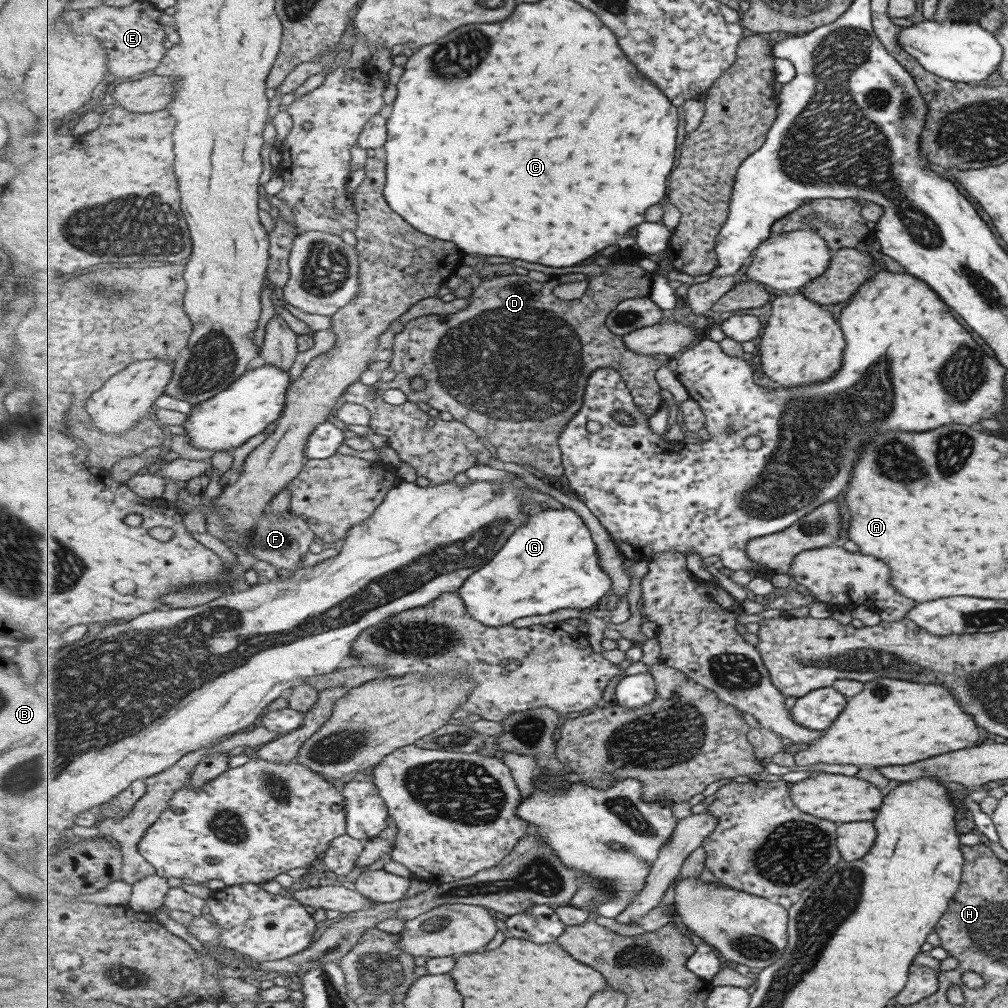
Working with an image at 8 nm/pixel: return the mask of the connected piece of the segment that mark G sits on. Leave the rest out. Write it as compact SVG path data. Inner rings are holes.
M563 506L560 509L542 507L541 510L534 512L529 522L516 530L489 564L465 580L465 584L458 592L465 602L469 616L493 628L499 628L519 618L553 614L563 608L586 611L595 606L609 590L611 590L611 578L599 566L597 546L591 538L587 524L577 512Z

